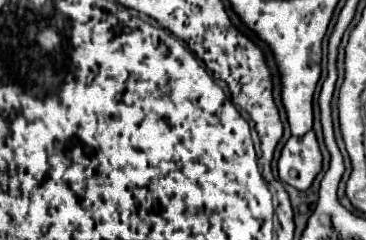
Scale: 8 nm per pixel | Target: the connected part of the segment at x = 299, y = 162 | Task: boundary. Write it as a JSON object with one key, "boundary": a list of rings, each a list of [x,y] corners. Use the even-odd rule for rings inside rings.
{"boundary":[[[308,131],[304,137],[290,137],[278,159],[278,177],[280,181],[306,191],[314,177],[322,169],[322,153],[314,131]]]}

